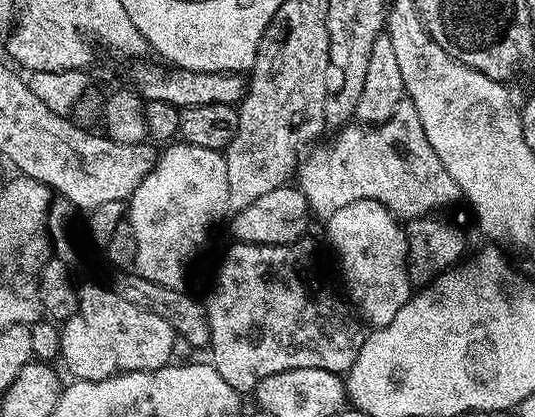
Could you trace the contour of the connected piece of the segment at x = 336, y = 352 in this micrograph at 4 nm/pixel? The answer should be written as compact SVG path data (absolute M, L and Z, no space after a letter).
M235 241L233 245L227 248L222 258L222 267L218 270L218 290L212 291L210 299L204 302L210 325L208 350L214 353L214 370L220 372L230 387L239 392L257 391L260 380L292 368L324 368L333 374L345 375L358 358L364 326L347 299L337 298L330 291L329 284L318 271L317 260L302 244L257 246L251 242Z

